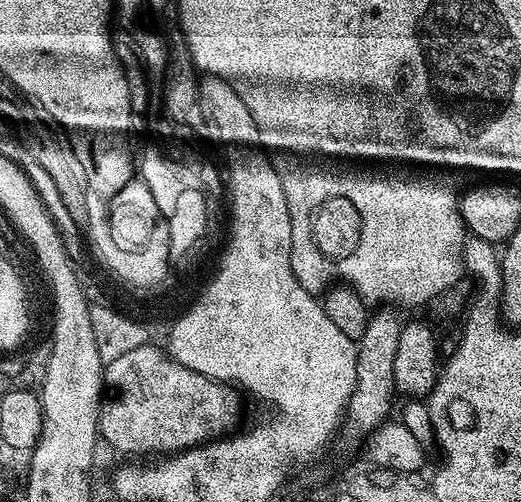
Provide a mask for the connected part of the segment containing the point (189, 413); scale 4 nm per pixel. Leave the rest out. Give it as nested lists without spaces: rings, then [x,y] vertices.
[[[147,344],[105,363],[98,432],[105,445],[122,454],[178,454],[233,431],[242,418],[241,397],[235,387],[184,368],[161,345]]]

